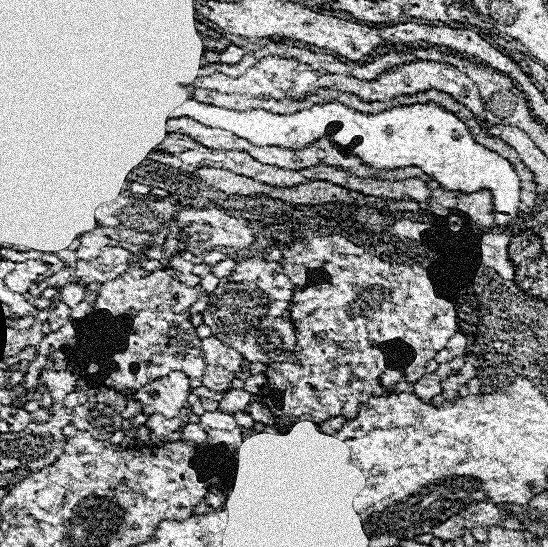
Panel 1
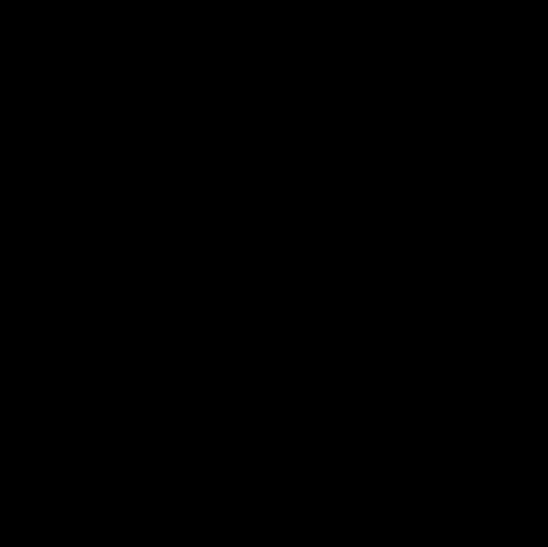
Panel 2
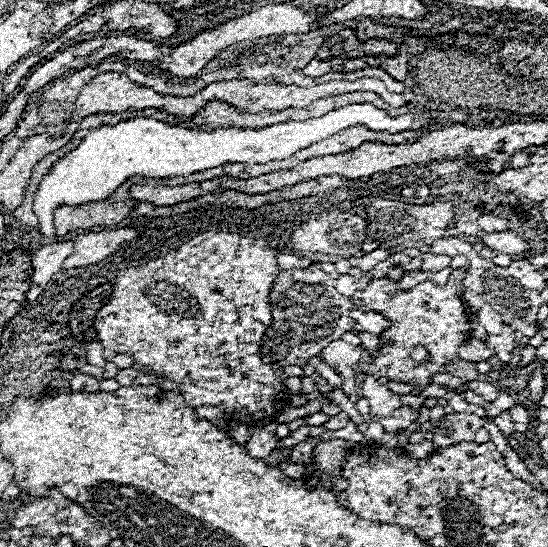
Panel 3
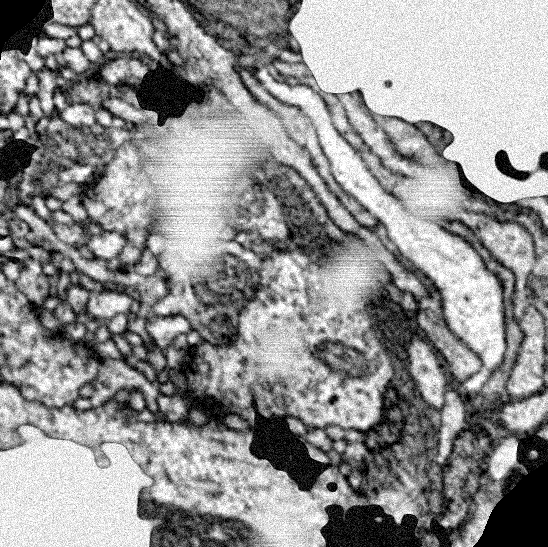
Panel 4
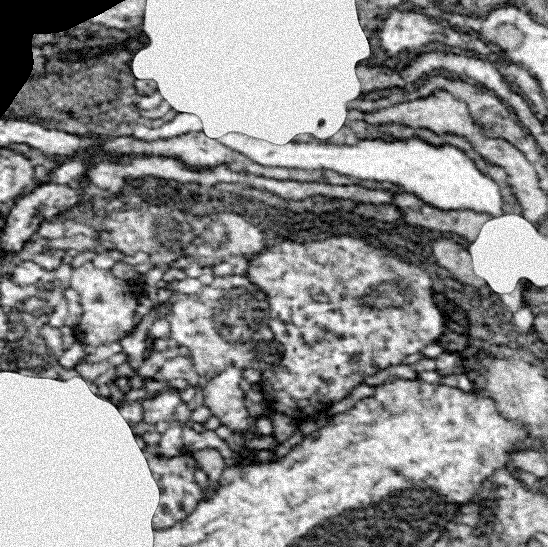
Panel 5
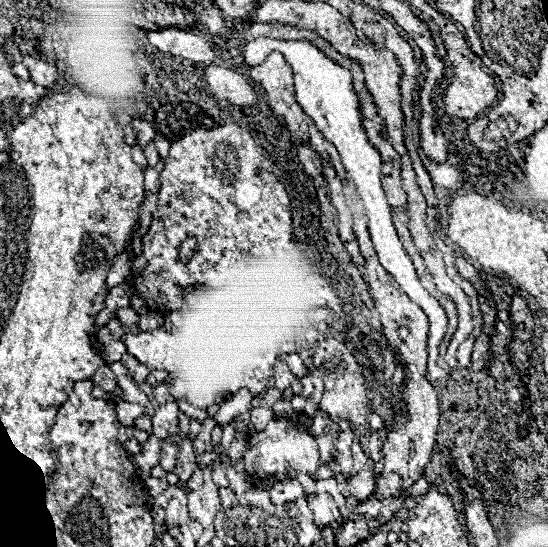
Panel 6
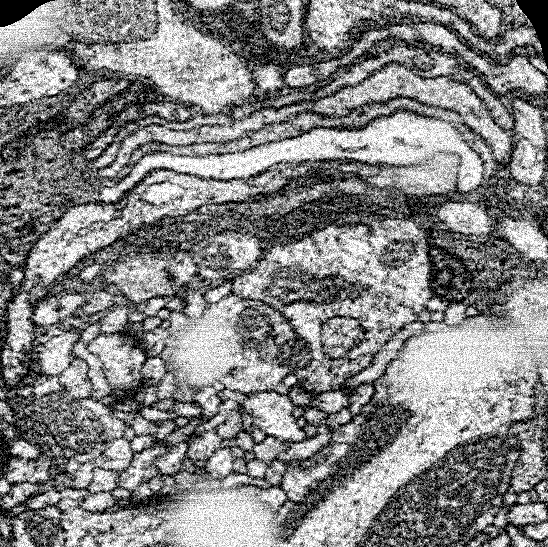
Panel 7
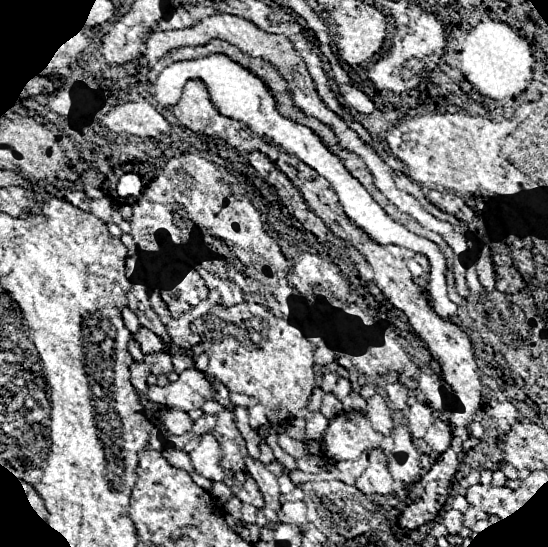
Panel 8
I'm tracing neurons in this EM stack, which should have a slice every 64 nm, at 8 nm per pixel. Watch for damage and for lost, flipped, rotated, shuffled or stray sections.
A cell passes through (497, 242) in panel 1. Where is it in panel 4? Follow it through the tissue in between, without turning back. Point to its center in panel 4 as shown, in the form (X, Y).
(453, 415)

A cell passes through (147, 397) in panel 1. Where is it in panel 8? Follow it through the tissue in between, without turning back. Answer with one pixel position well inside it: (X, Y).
(232, 462)

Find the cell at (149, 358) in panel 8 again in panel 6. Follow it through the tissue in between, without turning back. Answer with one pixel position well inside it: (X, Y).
(126, 315)

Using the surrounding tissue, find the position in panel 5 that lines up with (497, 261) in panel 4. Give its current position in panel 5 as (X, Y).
(439, 123)

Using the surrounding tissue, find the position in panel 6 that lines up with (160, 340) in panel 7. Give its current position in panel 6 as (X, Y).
(277, 406)

